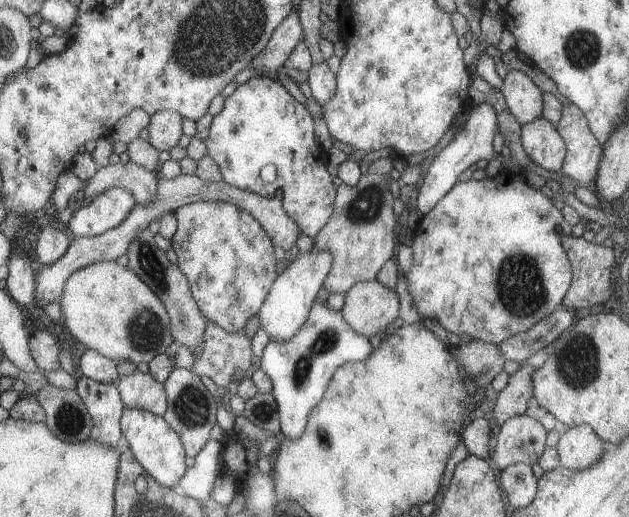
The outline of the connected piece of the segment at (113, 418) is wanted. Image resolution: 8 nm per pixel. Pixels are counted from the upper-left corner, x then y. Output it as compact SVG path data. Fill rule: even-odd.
M85 376L77 382L76 391L93 417L91 441L114 448L122 435L119 420L124 409L116 382L102 384Z

